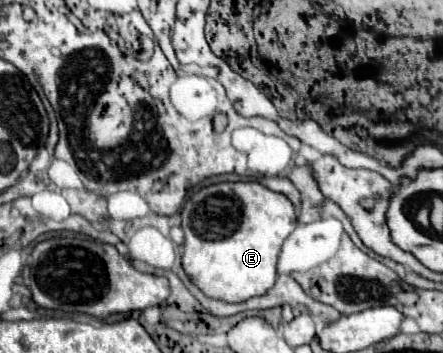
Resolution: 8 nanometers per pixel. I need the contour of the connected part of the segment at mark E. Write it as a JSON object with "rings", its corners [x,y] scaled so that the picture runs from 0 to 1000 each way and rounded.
{"rings":[[[535,513],[535,518],[490,518],[440,541],[413,586],[413,654],[418,654],[418,711],[413,762],[427,790],[481,847],[544,858],[562,841],[598,836],[625,796],[625,728],[639,683],[657,666],[670,637],[670,609],[661,575],[580,513]]]}

